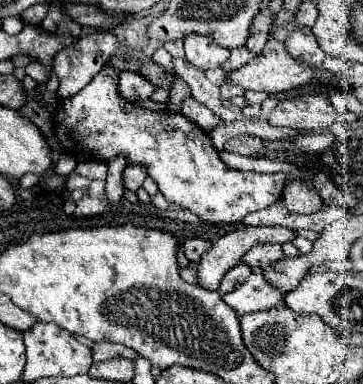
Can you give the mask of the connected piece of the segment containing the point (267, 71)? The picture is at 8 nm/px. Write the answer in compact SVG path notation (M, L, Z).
M268 40L264 50L254 60L250 60L246 66L234 70L228 78L232 84L238 84L246 90L262 90L268 94L286 92L286 90L292 90L292 88L308 84L308 82L320 82L320 84L338 84L340 82L340 80L336 80L336 76L330 76L330 72L324 72L322 68L308 68L306 64L300 64L300 60L292 60L288 56L286 44L278 42L278 40Z

